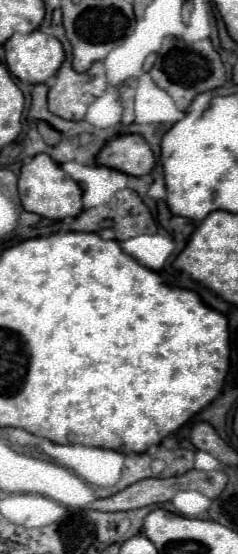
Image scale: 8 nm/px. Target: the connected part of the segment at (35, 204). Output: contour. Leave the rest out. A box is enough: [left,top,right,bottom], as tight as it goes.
[18,155,82,221]

